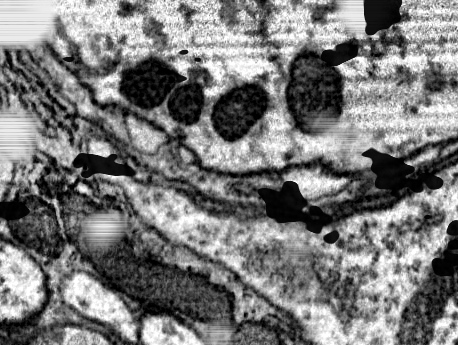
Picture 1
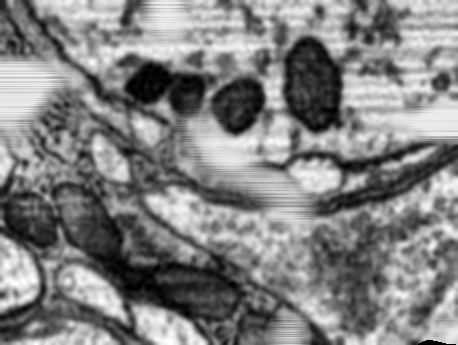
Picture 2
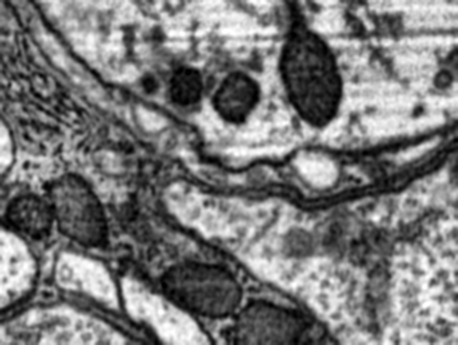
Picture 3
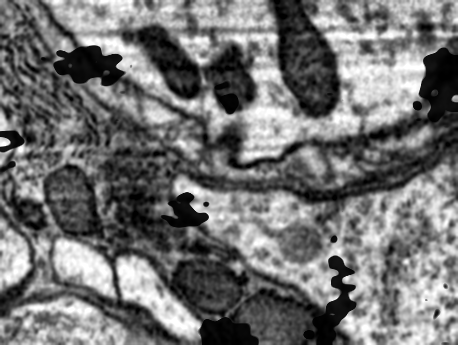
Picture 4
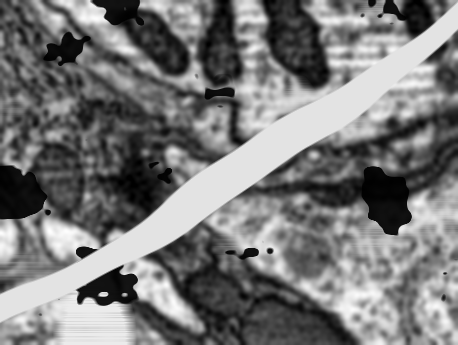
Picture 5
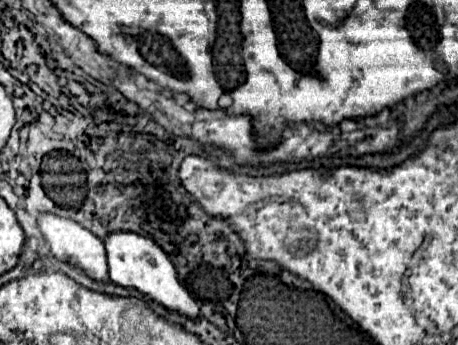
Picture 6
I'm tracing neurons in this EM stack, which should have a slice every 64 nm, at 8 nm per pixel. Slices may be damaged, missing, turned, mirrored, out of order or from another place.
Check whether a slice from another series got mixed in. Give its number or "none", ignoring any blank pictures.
none

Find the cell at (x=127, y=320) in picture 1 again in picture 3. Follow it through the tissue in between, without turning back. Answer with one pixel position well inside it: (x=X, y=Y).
(x=75, y=272)

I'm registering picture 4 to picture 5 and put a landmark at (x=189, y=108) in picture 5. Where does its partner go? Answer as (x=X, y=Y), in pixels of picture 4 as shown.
(x=201, y=128)

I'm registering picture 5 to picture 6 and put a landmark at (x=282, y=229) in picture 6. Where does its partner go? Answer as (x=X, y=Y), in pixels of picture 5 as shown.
(x=288, y=239)

